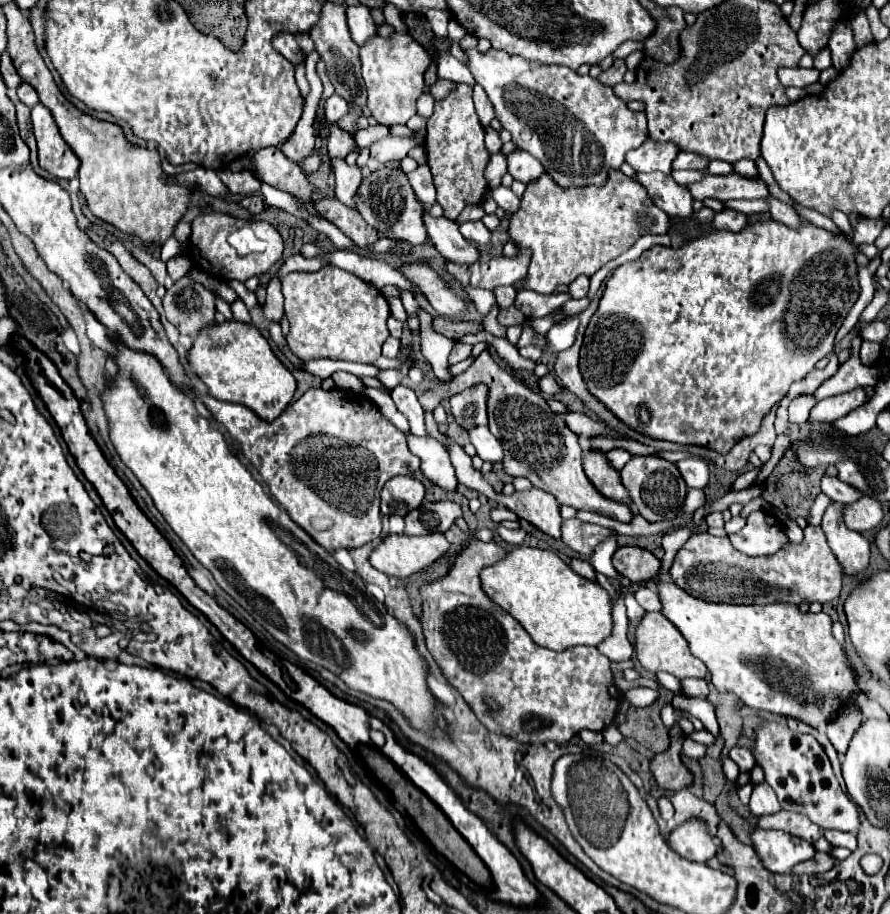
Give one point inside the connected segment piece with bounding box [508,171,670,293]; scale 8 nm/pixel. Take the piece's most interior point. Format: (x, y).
(571, 231)

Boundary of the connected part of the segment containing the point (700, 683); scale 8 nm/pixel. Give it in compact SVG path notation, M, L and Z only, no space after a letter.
M682 679L680 681L680 691L682 695L686 693L688 697L706 697L708 695L708 681L706 679Z

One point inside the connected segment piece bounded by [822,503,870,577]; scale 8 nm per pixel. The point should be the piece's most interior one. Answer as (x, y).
(851, 549)

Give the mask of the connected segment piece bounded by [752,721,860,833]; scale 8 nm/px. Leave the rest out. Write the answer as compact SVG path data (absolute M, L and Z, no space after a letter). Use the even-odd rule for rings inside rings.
M766 721L756 729L756 743L752 753L764 771L766 783L776 791L782 809L808 815L808 819L824 831L838 829L854 833L858 829L860 823L856 805L840 789L824 749L812 735L794 733L786 725Z

